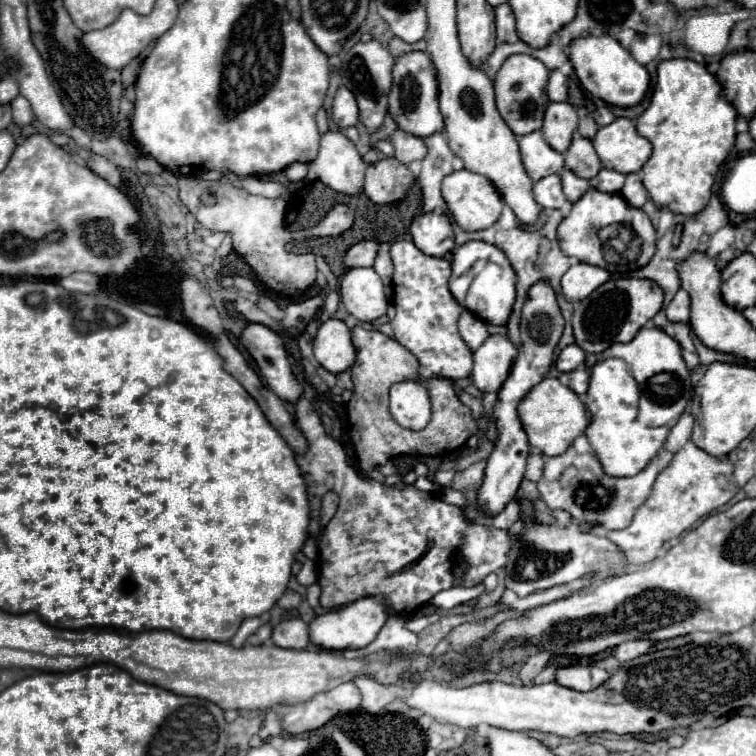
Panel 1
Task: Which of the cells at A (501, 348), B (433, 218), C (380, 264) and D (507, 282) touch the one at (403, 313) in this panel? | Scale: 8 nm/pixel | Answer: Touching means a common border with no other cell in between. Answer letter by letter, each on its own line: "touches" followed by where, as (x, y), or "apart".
A: touches (472, 363)
B: touches (423, 251)
C: touches (391, 279)
D: touches (449, 289)

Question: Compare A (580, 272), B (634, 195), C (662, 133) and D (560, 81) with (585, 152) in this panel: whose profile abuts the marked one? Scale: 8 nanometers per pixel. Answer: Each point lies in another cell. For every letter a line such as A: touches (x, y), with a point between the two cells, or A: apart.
A: apart
B: apart
C: apart
D: apart

